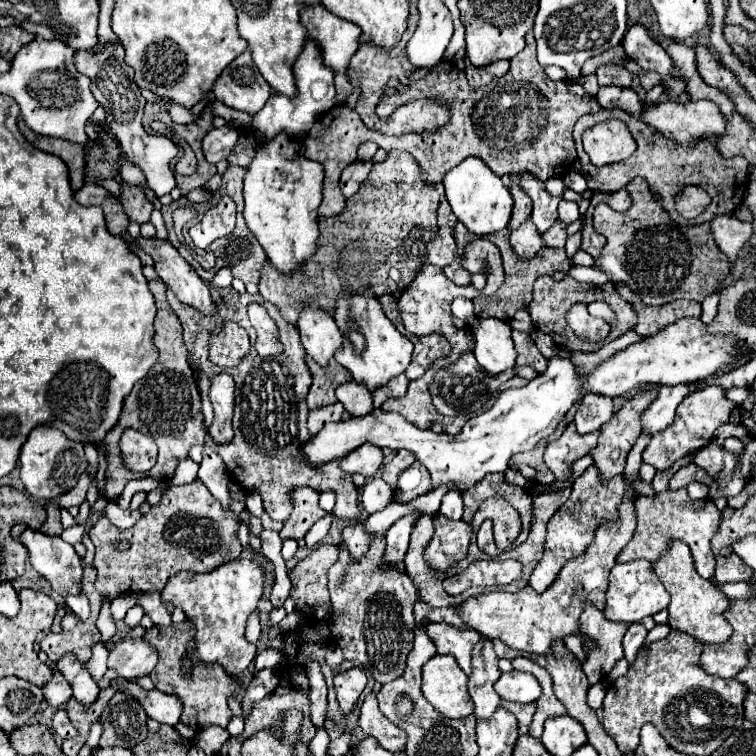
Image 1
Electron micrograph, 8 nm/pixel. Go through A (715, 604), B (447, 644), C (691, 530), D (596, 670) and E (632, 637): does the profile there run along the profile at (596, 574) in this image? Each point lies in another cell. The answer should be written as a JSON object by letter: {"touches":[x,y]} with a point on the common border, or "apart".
{"A":"apart","B":{"touches":[477,631]},"C":{"touches":[632,533]},"D":{"touches":[586,633]},"E":"apart"}

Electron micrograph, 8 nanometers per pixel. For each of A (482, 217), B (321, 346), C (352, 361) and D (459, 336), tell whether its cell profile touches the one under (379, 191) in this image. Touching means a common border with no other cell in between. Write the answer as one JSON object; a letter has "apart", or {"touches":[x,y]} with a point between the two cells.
{"A":{"touches":[444,188]},"B":{"touches":[317,305]},"C":{"touches":[354,295]},"D":{"touches":[411,282]}}

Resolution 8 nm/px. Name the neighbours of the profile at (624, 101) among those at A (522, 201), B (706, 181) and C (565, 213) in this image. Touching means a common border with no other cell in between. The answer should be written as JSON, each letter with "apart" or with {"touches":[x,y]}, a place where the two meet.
{"A":"apart","B":{"touches":[622,109]},"C":"apart"}

